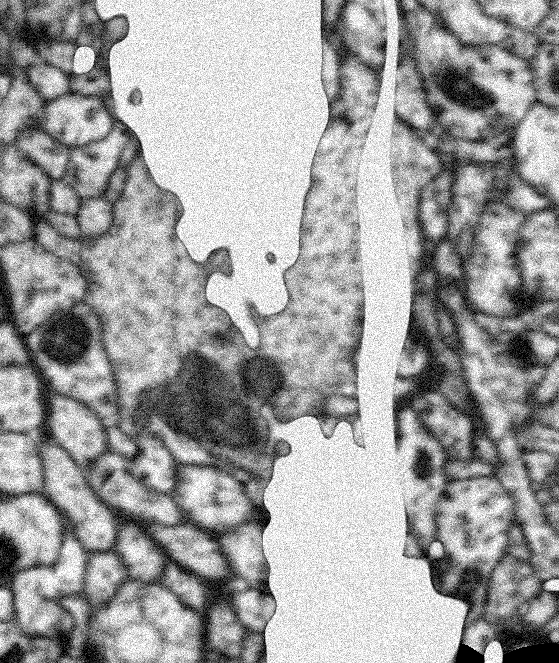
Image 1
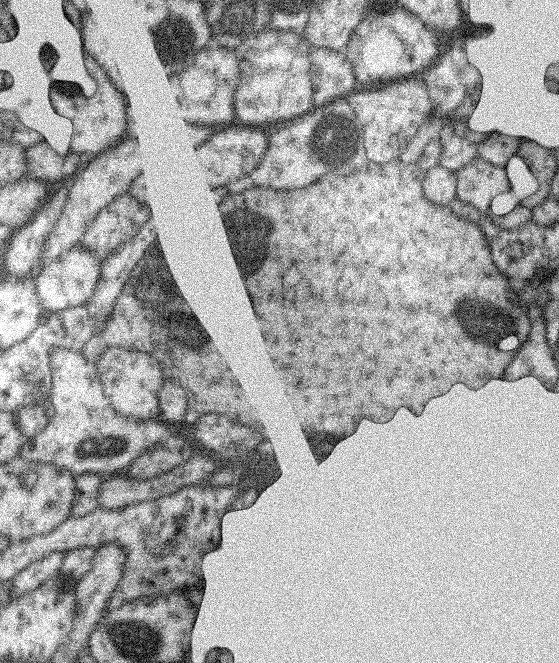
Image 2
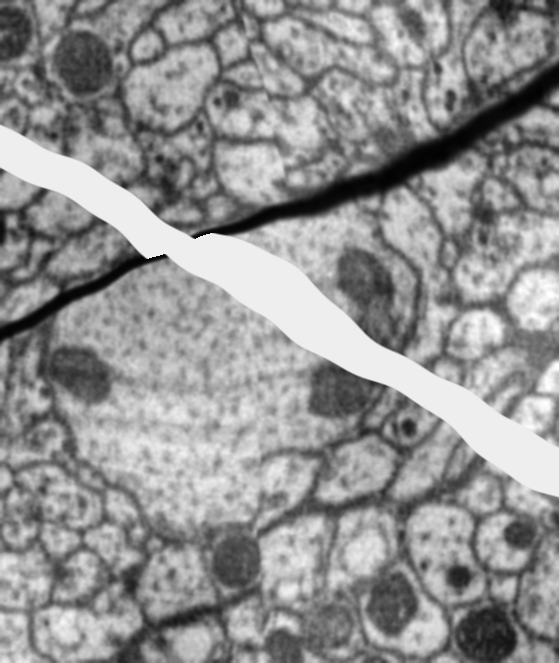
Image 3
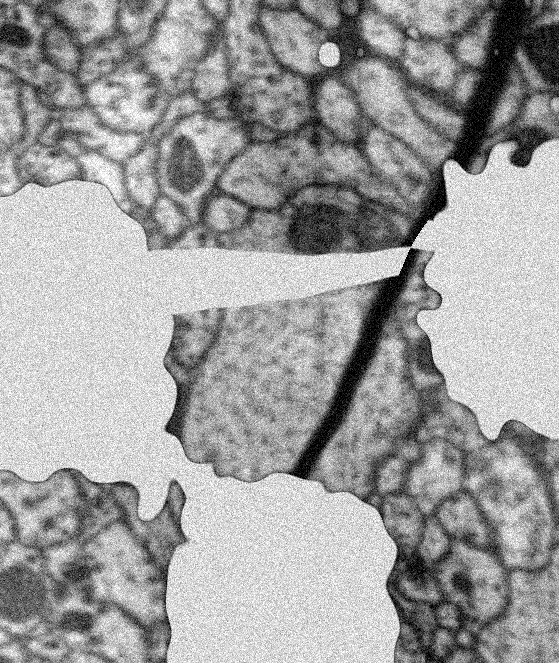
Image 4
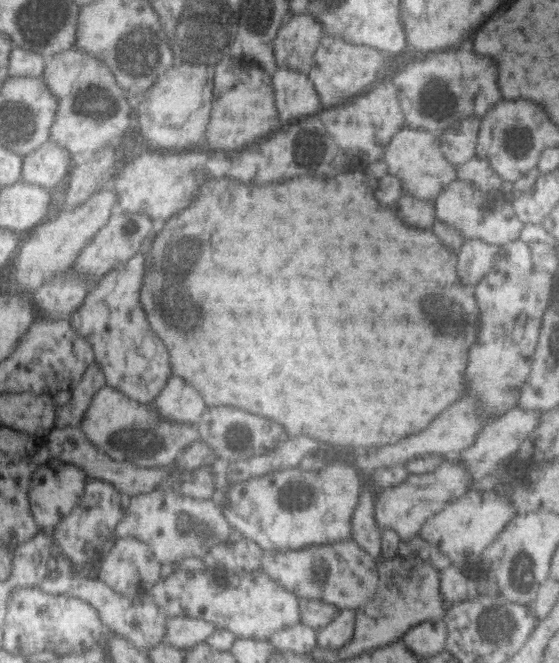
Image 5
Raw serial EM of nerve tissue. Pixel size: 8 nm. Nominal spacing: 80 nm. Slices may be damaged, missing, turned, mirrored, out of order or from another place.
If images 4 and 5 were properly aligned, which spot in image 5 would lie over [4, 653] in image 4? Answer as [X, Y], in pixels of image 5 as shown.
[554, 639]

